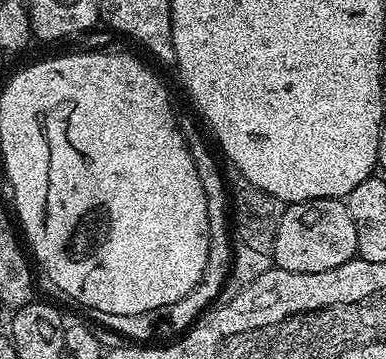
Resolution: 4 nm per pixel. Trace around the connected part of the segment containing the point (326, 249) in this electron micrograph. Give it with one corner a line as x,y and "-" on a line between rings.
338,197
325,199
309,199
288,204
281,215
281,227
277,227
275,240
275,265
285,271
298,273
316,273
329,271
333,267
341,267
357,254
357,227
353,227
353,219
347,210
346,200

